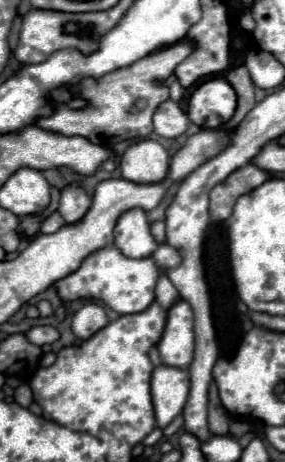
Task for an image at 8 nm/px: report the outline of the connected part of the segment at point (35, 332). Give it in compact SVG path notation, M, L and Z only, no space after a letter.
M35 326L27 332L27 338L29 342L37 344L37 346L45 346L45 344L53 344L59 340L59 330L53 328L53 326Z

